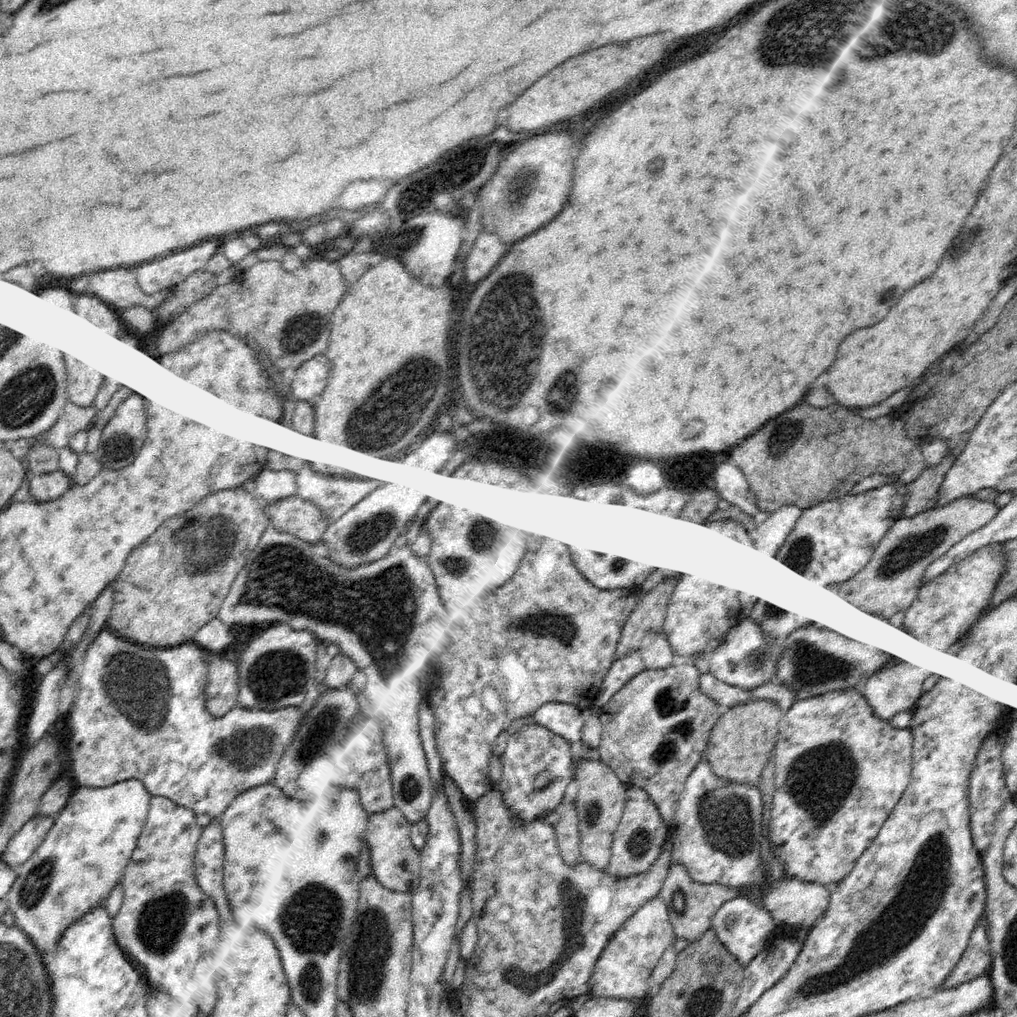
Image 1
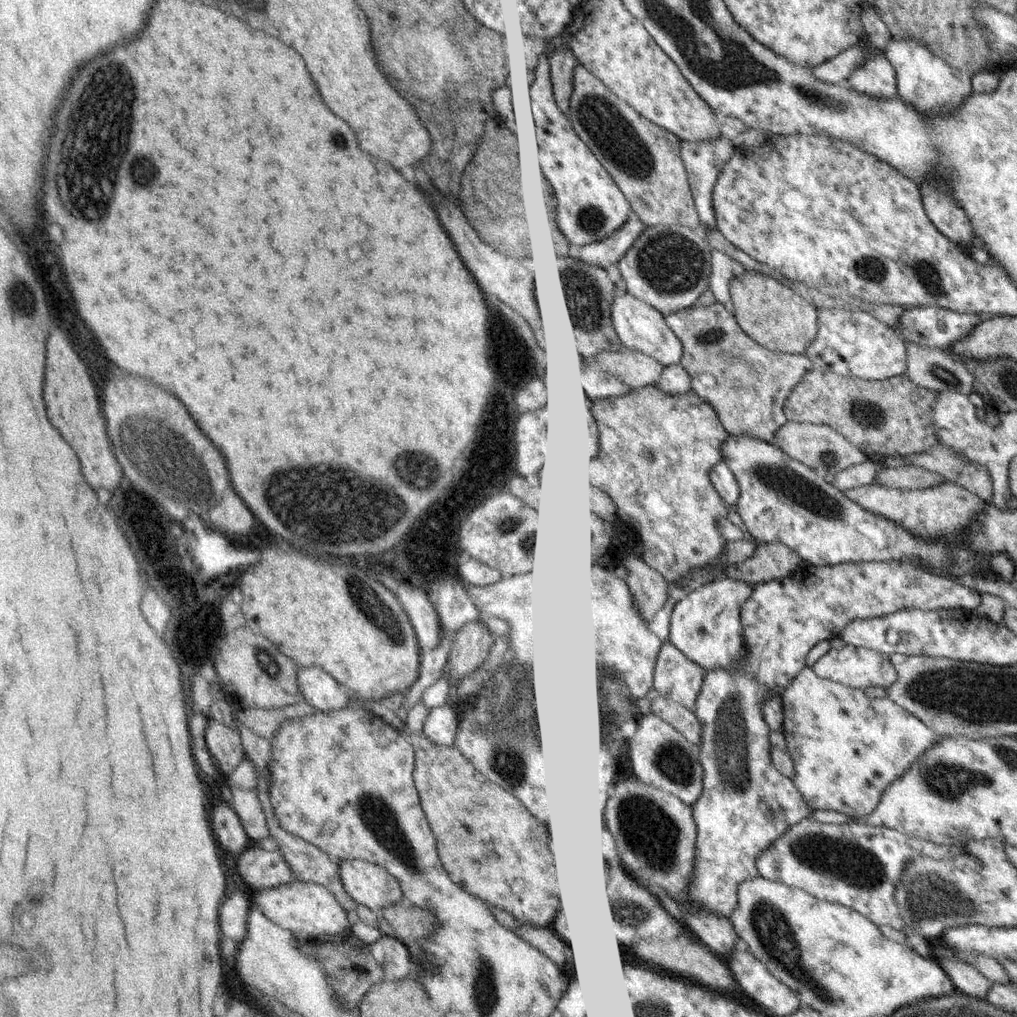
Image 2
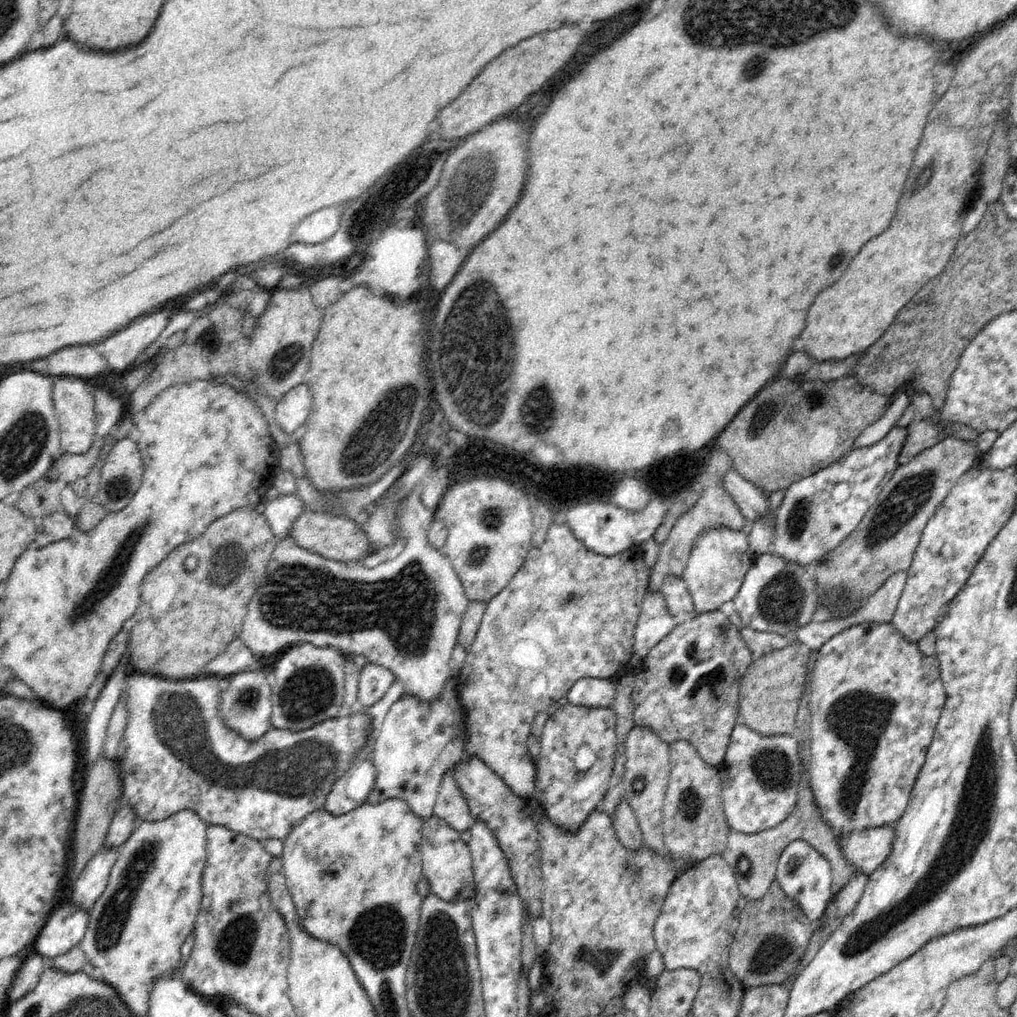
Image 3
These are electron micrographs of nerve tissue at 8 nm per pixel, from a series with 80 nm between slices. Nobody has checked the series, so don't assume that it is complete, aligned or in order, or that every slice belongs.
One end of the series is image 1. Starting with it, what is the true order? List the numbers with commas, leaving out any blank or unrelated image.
1, 3, 2

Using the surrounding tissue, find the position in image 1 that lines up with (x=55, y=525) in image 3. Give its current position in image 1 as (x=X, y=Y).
(x=48, y=477)

